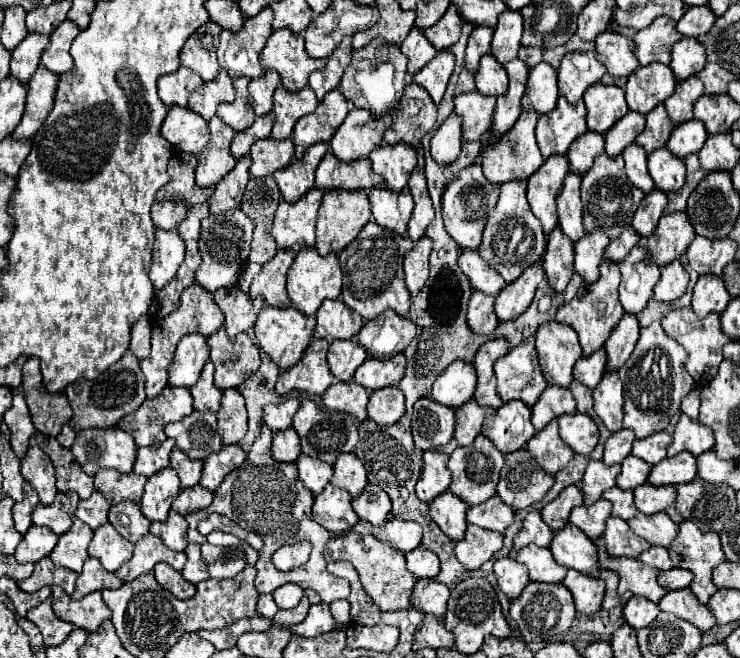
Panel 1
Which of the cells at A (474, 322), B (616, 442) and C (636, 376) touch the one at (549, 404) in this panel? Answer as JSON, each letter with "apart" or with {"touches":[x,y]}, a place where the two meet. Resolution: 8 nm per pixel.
{"A":"apart","B":"apart","C":"apart"}

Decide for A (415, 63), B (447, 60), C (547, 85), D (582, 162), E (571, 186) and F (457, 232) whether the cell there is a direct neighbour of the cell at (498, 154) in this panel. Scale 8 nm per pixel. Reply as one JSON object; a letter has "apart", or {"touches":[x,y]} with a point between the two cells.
{"A":"apart","B":"apart","C":{"touches":[531,110]},"D":"apart","E":"apart","F":{"touches":[487,178]}}

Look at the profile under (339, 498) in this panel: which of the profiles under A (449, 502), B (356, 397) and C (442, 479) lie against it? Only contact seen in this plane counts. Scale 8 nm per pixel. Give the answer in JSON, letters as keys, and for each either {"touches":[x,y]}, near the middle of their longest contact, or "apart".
{"A":"apart","B":"apart","C":"apart"}

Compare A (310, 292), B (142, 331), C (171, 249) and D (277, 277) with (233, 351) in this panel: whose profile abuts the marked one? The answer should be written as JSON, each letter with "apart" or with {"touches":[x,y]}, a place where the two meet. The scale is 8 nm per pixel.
{"A":"apart","B":"apart","C":"apart","D":"apart"}

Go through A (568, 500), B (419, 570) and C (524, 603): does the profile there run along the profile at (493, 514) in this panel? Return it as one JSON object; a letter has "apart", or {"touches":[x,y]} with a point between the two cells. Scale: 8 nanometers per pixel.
{"A":"apart","B":"apart","C":"apart"}

